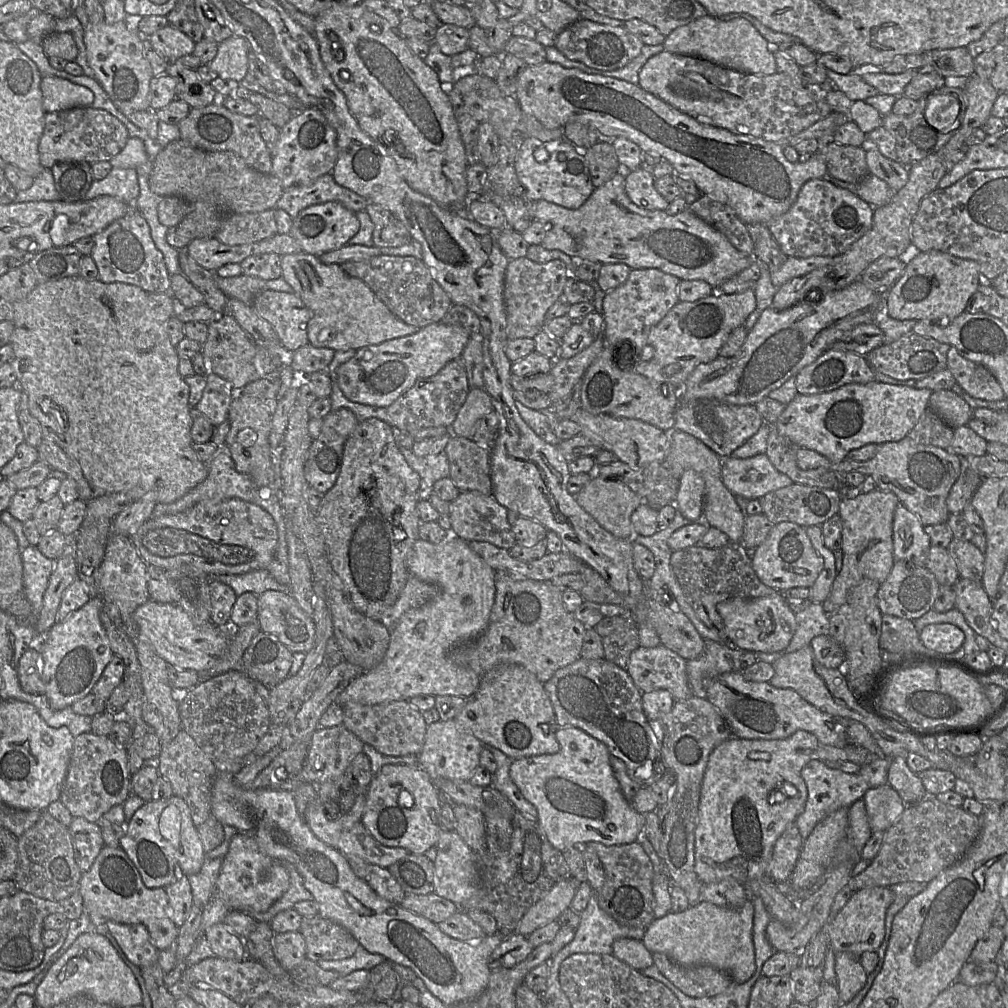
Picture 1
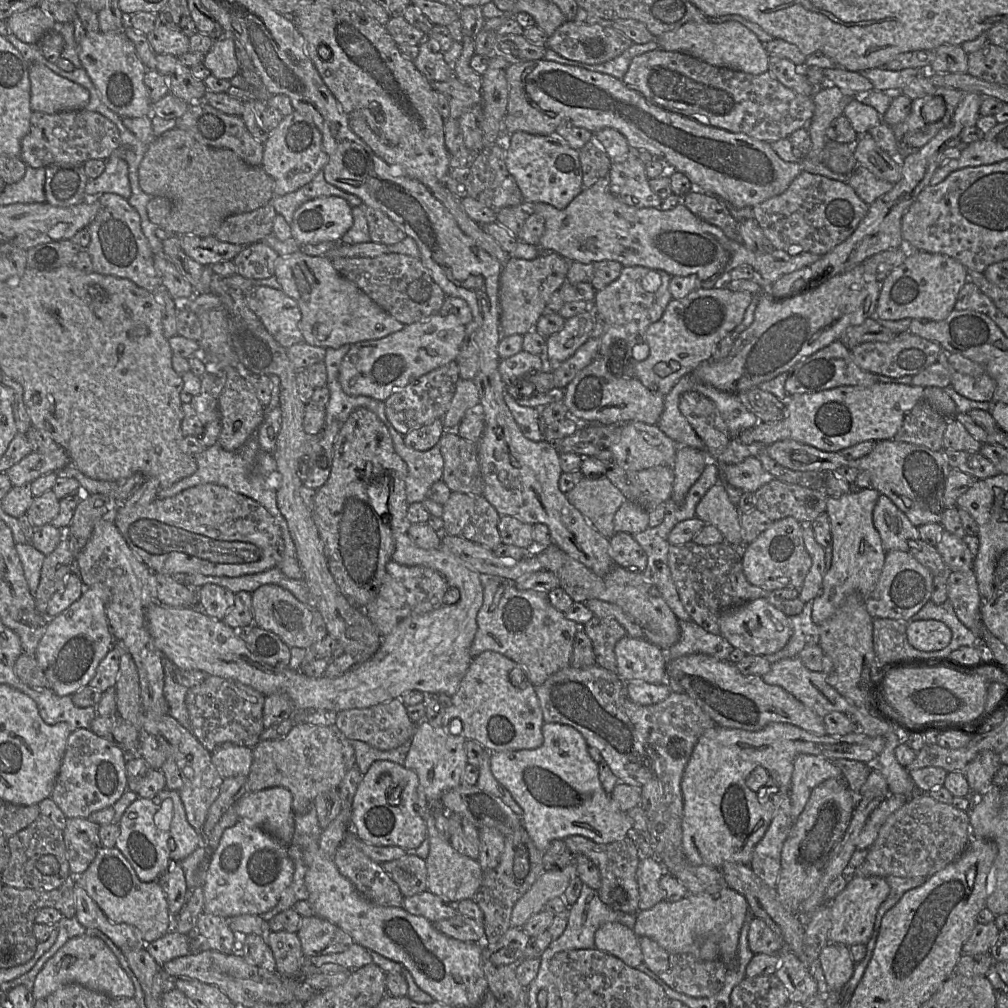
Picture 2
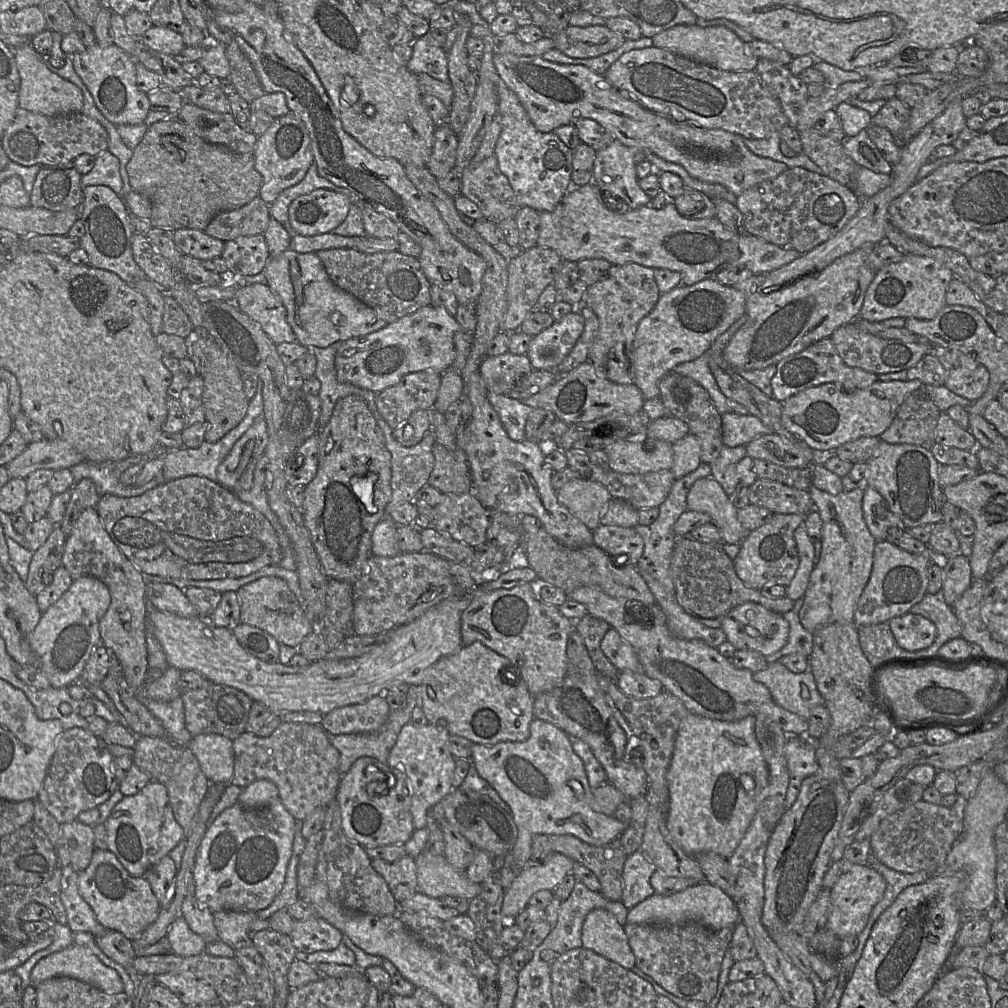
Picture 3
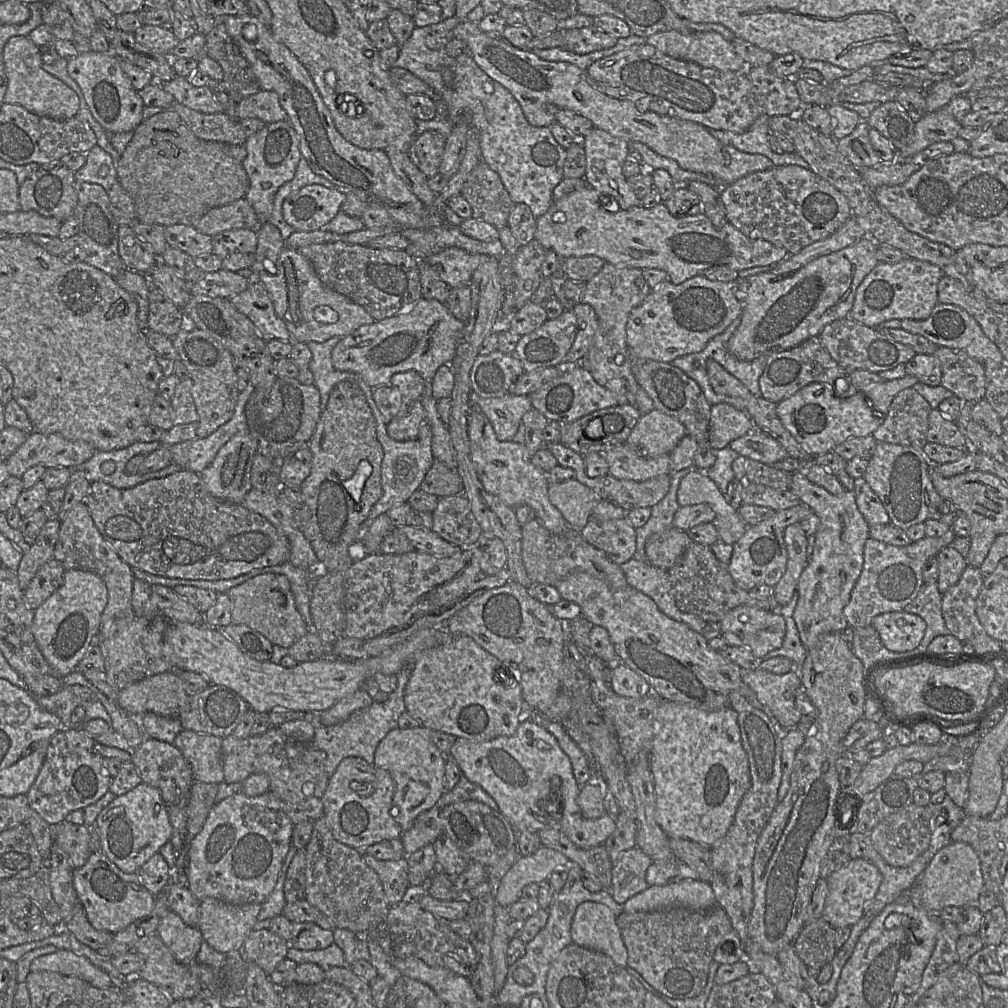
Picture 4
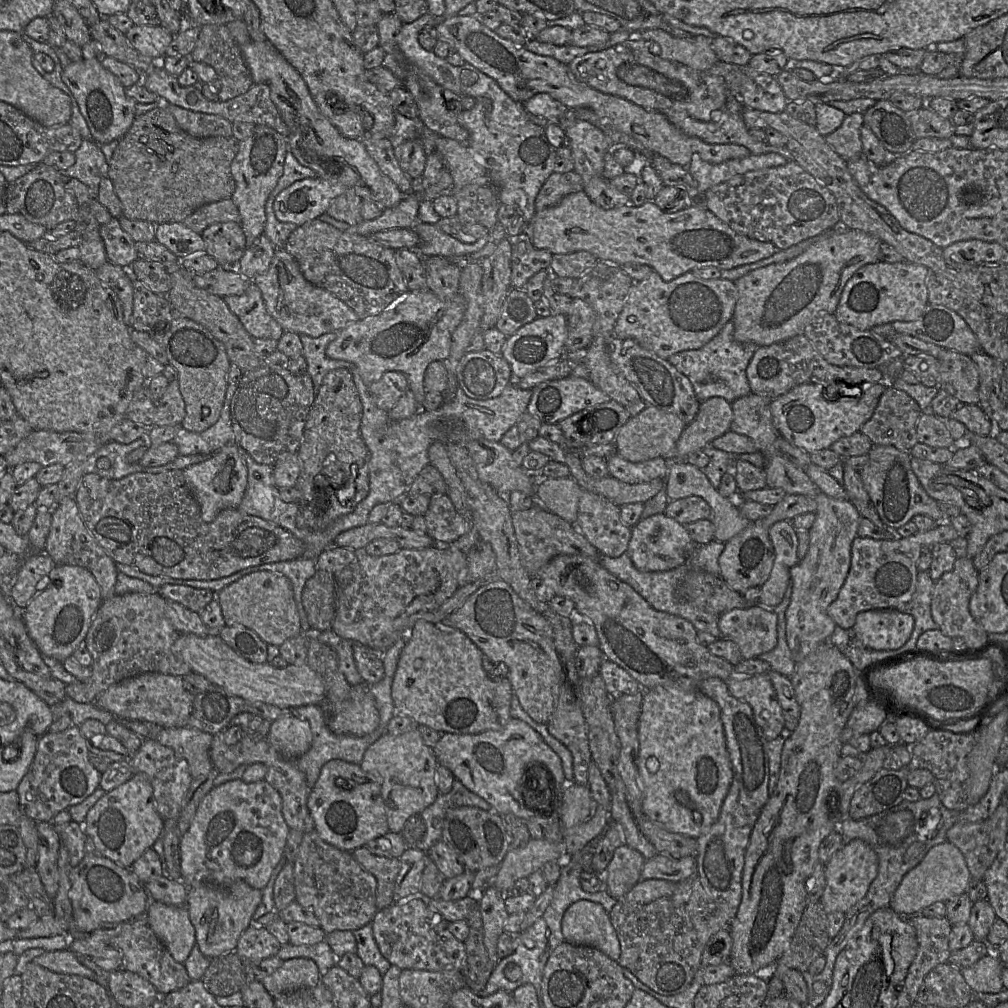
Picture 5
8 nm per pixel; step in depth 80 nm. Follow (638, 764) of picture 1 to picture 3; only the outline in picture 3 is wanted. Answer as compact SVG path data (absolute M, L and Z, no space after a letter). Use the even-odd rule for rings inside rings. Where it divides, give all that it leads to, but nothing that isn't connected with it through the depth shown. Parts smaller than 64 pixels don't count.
M566 674L561 683L553 689L535 696L534 716L586 742L605 770L608 783L622 792L627 802L644 794L648 787L647 773L630 761L629 755L626 754L625 732L607 704L605 693L598 682L598 674Z

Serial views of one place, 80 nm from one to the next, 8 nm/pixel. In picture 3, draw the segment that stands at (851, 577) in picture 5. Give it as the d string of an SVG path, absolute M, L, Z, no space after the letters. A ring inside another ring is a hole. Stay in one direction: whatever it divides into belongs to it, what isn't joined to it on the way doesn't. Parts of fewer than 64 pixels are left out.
M877 541L870 578L855 608L854 623L879 624L909 612L927 593L927 568L932 561L930 555L912 554L887 541Z

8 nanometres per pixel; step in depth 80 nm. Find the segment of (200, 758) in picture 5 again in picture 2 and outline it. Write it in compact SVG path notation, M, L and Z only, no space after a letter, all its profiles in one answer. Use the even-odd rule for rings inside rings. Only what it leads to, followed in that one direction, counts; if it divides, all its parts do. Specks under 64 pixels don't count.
M224 743L211 752L211 759L223 779L247 776L253 762L252 748Z

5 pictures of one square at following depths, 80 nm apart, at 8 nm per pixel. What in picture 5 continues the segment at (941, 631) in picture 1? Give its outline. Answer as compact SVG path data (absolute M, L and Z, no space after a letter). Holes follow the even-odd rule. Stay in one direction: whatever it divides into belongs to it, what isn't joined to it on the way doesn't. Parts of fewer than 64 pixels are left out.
M874 609L858 613L850 632L869 649L897 650L907 643L913 629L913 616L896 609Z

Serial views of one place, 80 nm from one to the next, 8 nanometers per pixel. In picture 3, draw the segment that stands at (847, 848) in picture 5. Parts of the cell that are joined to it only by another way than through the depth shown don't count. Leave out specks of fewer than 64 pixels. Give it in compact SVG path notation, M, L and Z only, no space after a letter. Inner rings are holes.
M847 865L831 888L827 927L840 939L857 937L865 928L873 907L882 899L885 888L885 879L871 865Z

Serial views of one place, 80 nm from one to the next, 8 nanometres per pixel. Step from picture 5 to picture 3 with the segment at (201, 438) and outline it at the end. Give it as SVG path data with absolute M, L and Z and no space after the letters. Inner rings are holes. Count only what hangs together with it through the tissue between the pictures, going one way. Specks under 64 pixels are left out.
M258 393L257 395L253 394L252 397L248 398L248 400L248 409L243 420L217 442L208 442L205 440L199 447L196 448L185 446L179 449L168 449L167 451L164 451L166 452L165 464L163 467L165 481L167 482L190 475L196 475L206 477L209 480L216 482L217 469L228 455L235 442L248 430L257 417L263 416L263 400L261 393Z

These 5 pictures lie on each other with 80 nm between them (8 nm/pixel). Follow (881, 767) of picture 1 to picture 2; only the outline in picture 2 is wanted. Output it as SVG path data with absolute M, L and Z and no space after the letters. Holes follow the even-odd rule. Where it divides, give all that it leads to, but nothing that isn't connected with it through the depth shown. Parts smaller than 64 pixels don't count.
M800 754L794 759L793 765L789 798L791 815L796 819L816 786L830 778L843 780L840 769L821 756Z

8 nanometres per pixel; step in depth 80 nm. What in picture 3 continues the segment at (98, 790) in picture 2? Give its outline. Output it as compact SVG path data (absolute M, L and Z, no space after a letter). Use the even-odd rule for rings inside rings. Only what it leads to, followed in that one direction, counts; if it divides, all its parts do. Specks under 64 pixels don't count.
M78 727L64 729L56 739L56 750L48 773L37 799L34 801L41 802L60 824L77 820L77 817L81 812L98 807L107 801L118 789L119 782L112 768L114 756L107 749L100 746L99 740L98 737L94 736L87 729Z

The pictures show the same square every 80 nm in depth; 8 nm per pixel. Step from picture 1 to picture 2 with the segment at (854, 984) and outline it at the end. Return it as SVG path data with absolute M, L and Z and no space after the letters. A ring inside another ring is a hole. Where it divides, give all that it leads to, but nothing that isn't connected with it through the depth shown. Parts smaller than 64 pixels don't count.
M828 944L821 951L818 961L831 991L841 991L854 974L856 963L845 945Z

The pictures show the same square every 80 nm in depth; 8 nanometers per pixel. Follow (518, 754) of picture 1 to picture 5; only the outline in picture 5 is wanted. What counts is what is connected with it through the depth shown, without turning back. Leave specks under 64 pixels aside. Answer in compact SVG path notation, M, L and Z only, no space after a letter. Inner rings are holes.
M417 620L404 637L404 646L393 677L391 697L396 715L408 716L440 733L478 734L502 729L511 718L513 689L506 678L485 671L483 657L483 652L462 631Z

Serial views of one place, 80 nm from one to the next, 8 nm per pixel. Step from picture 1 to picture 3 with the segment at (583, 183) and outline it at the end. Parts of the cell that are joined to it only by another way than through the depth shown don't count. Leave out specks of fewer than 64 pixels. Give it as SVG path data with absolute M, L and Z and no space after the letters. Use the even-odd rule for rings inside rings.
M483 52L478 77L488 77L495 86L498 97L497 114L501 133L496 141L494 155L501 172L508 178L517 201L538 212L553 211L568 190L573 187L571 174L572 150L554 132L539 132L513 93L498 75L493 64L493 52Z

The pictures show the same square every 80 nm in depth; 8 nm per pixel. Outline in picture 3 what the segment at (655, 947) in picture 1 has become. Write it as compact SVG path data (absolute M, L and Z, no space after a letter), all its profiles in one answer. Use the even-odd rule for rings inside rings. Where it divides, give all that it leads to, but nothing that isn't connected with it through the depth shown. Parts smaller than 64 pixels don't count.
M707 881L698 882L672 895L658 893L628 910L627 922L631 924L679 925L697 922L713 930L734 928L740 914L734 900L720 887Z

